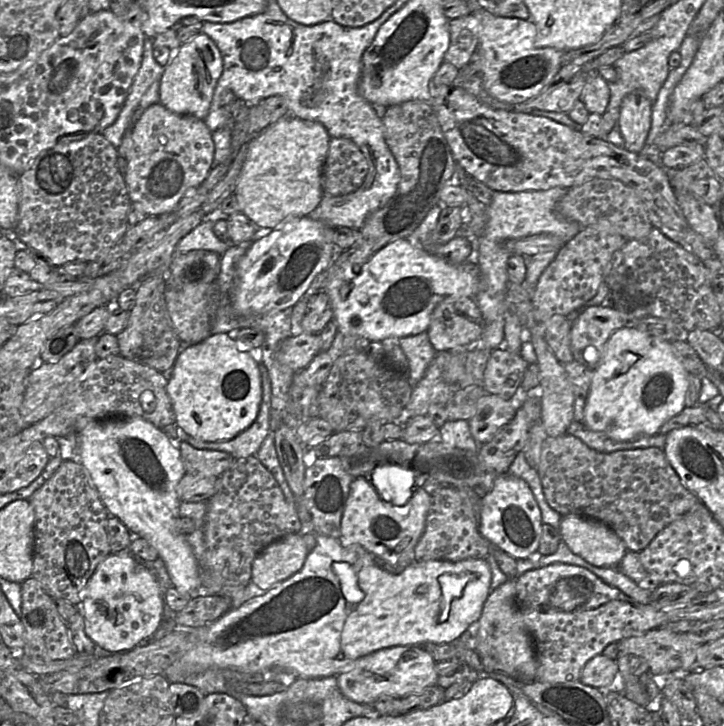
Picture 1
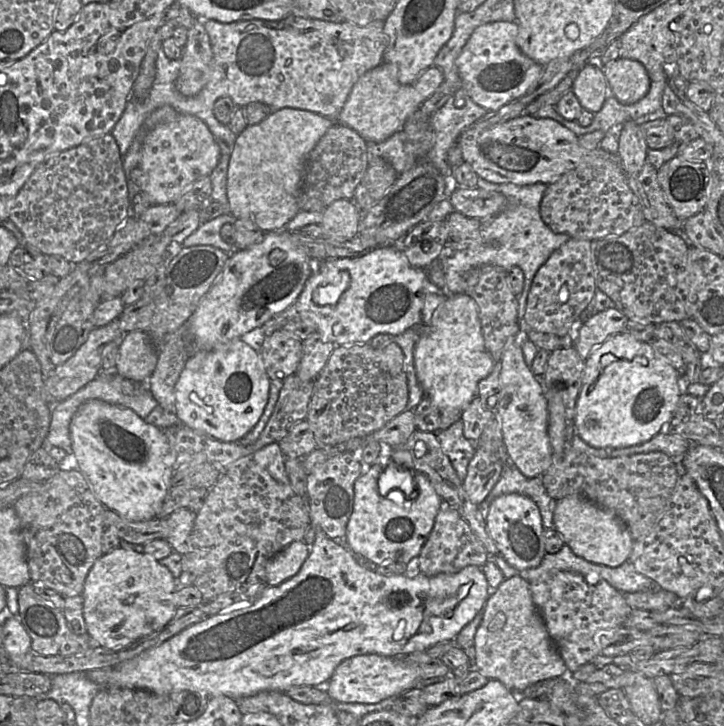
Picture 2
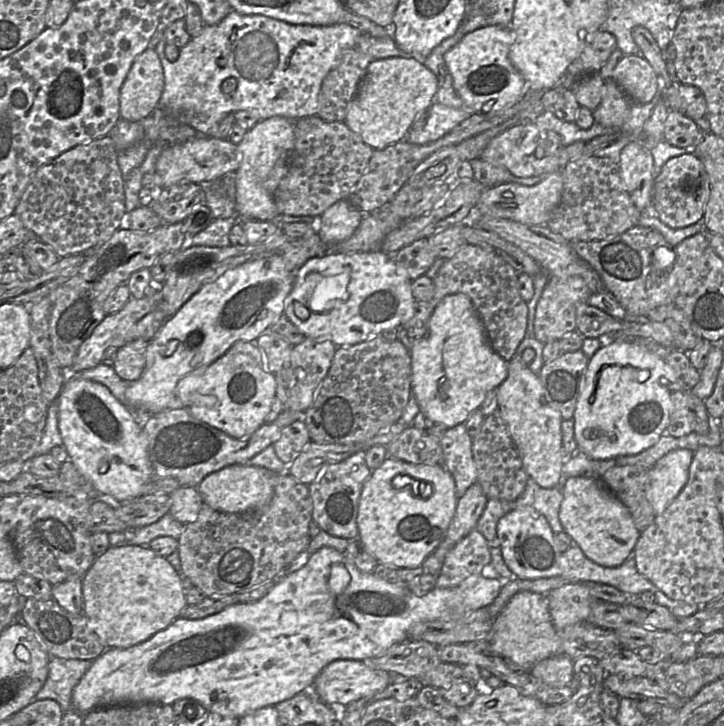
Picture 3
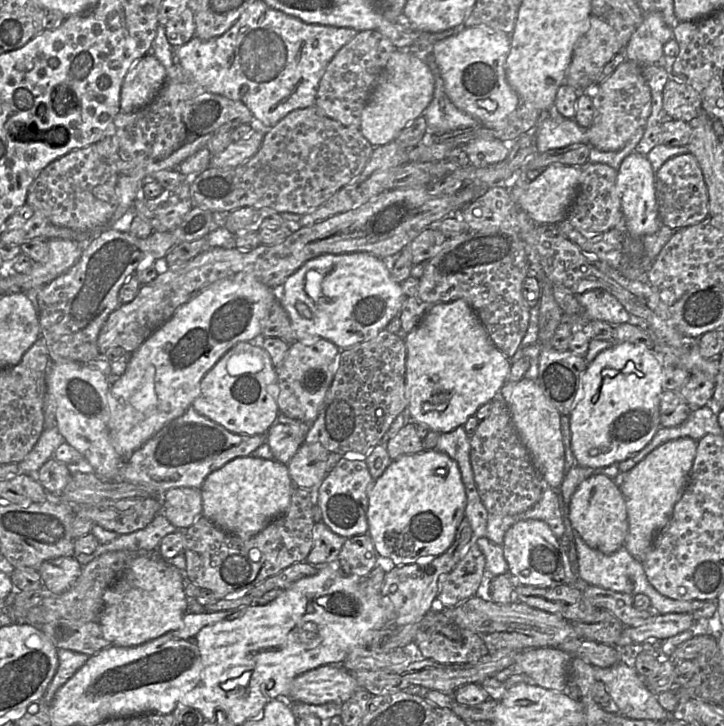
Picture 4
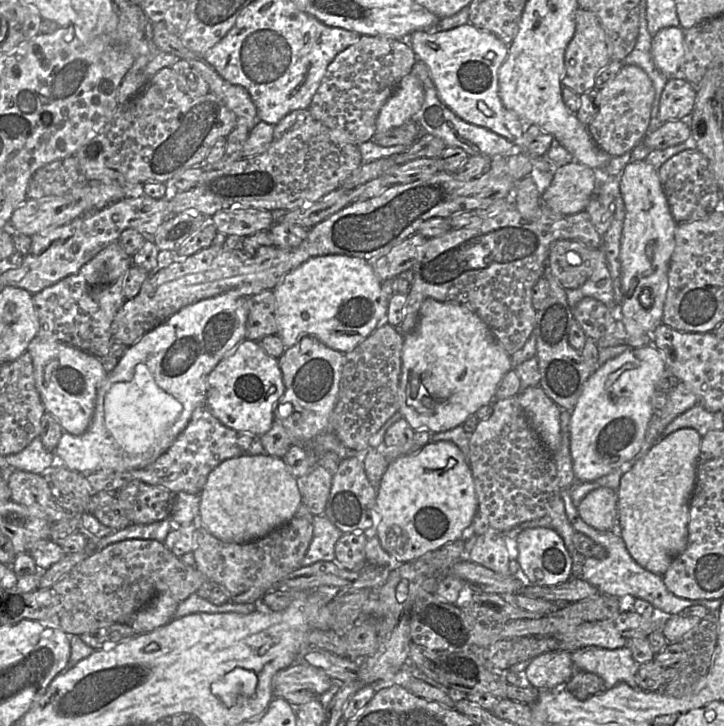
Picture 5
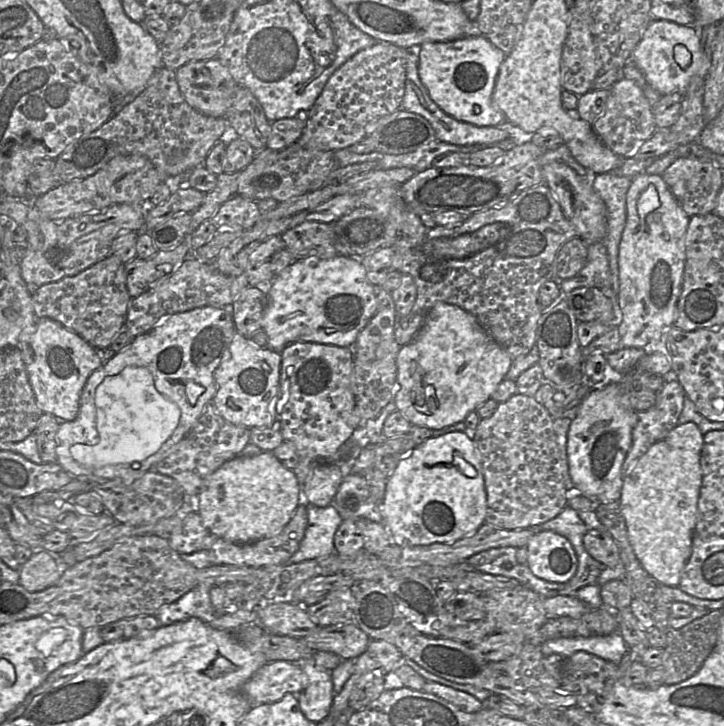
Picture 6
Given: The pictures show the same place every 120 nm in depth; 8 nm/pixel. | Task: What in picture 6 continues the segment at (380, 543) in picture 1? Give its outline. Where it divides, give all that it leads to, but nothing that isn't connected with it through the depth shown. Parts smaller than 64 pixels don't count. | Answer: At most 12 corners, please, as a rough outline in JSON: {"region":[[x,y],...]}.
{"region":[[462,431],[401,459],[380,503],[400,546],[485,522],[480,453]]}

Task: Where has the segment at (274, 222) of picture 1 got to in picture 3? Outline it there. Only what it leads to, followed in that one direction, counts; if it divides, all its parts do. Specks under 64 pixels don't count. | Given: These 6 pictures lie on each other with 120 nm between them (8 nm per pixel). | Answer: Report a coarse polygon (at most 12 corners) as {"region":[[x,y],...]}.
{"region":[[260,120],[237,144],[236,216],[278,219],[294,120]]}

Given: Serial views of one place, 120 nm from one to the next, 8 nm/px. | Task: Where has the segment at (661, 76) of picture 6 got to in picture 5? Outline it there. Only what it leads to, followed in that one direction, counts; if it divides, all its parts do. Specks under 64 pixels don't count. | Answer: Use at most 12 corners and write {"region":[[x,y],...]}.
{"region":[[666,27],[651,38],[656,67],[678,76],[684,30]]}

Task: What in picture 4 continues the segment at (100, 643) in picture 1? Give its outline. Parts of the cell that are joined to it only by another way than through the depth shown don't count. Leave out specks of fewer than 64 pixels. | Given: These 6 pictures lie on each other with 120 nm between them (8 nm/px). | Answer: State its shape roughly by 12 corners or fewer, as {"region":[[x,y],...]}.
{"region":[[137,554],[103,595],[98,623],[135,647],[180,628],[184,573]]}

